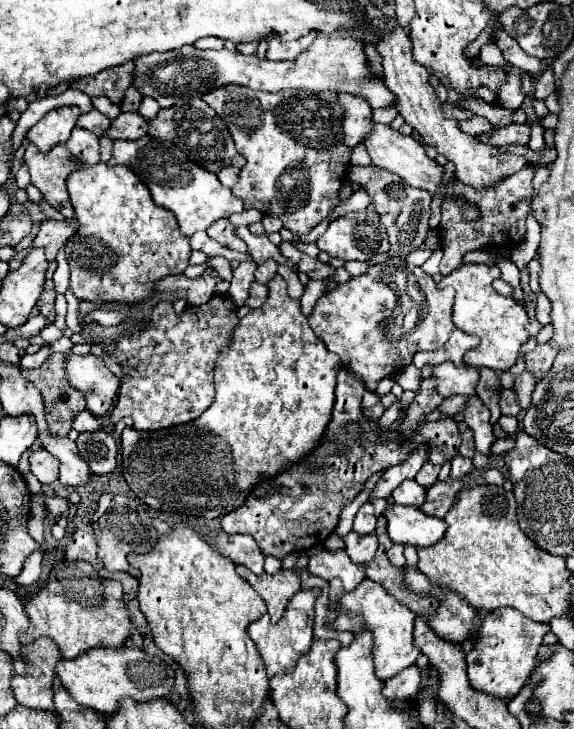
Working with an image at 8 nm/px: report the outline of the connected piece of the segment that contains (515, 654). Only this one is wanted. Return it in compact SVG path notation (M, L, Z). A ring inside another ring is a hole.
M513 608L489 612L473 648L467 652L467 674L471 686L497 698L511 698L517 694L529 678L529 672L535 668L537 650L549 630L549 624L533 622Z

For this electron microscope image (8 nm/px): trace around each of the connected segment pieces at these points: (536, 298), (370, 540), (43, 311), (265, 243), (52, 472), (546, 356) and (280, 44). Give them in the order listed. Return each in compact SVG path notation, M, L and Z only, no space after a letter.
M531 292L529 296L531 296L531 300L535 302L537 320L539 320L543 326L545 326L545 324L549 324L549 322L551 322L551 318L549 318L549 312L551 312L549 298L545 298L545 294L541 294L541 292Z
M349 532L345 538L345 552L349 554L349 558L355 564L365 564L371 562L377 550L377 536L369 534L369 536L359 536L355 532Z
M47 280L45 290L43 290L37 306L33 308L31 316L45 316L47 322L51 324L55 320L55 296L57 296L57 292L55 292L55 286L53 286L53 280Z
M239 226L239 228L235 228L235 234L237 234L245 244L247 244L249 254L253 256L253 260L255 260L257 264L265 262L267 258L273 258L273 260L279 262L279 264L287 264L287 266L291 266L291 262L285 260L283 254L279 252L279 248L277 248L269 238L267 238L267 234L257 236L257 234L249 232L247 226Z
M43 448L35 450L29 456L29 462L31 462L31 472L35 474L35 478L41 484L53 484L57 480L57 476L59 476L59 462L47 450L43 450Z
M545 342L545 344L537 346L533 352L525 354L527 370L531 370L535 376L545 374L545 372L551 368L551 364L553 364L553 360L555 360L555 356L557 356L557 350L555 350L555 348L551 348L551 344L549 344L549 342Z
M277 34L267 38L267 58L269 60L293 60L297 58L297 54L303 52L303 48L307 48L313 40L317 38L317 34L311 34L311 38L297 38L295 42L283 42L281 38L277 38Z

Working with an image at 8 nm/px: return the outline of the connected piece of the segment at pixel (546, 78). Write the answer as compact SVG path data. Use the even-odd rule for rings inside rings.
M547 68L547 70L543 70L543 74L537 78L537 82L535 82L535 92L533 92L533 96L535 96L535 100L545 100L549 94L553 94L555 92L555 82L553 82L553 70L551 68Z

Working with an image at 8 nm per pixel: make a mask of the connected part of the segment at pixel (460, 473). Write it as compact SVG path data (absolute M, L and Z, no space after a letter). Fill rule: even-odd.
M455 456L453 460L451 460L451 476L453 478L463 478L465 474L469 474L473 470L473 462L471 462L471 458L463 458L463 456Z

